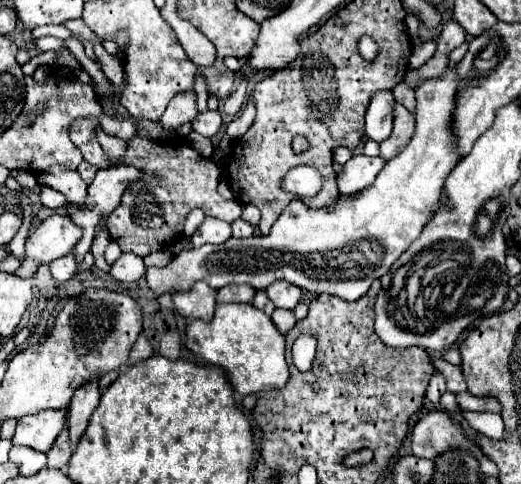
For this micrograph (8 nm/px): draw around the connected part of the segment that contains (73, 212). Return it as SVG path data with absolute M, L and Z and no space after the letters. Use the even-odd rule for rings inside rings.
M113 165L113 167L107 167L107 169L99 169L93 183L89 185L89 201L87 201L87 209L77 209L77 207L71 207L67 205L67 211L69 215L75 219L75 223L79 223L83 227L83 237L79 241L79 245L75 245L75 261L77 265L83 263L83 257L85 253L91 249L91 243L93 243L93 237L95 237L95 225L99 223L99 219L103 215L109 215L119 203L121 203L121 197L123 193L127 191L127 187L137 181L137 179L143 179L143 171L133 167L133 165Z

